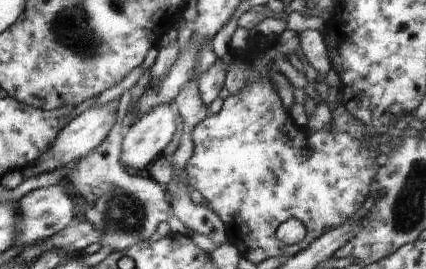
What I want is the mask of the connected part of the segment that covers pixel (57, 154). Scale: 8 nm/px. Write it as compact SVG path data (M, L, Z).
M116 101L116 104L109 102L104 104L104 106L92 105L89 109L76 116L74 120L70 120L68 124L65 124L65 128L58 133L56 140L50 146L50 150L44 152L34 166L20 170L22 178L27 179L38 174L52 172L66 166L66 164L70 164L70 162L74 164L87 154L90 154L90 152L94 151L106 140L108 132L112 130L112 126L116 122L116 112L118 112L118 101Z

